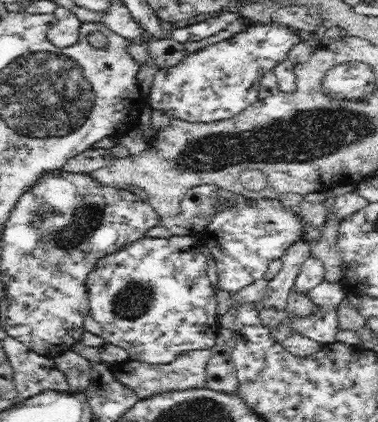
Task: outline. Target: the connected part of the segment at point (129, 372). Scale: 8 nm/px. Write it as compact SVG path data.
M192 350L191 352L180 353L169 363L151 364L146 361L125 360L113 365L113 377L121 383L130 387L139 400L150 395L163 393L169 390L184 390L191 388L205 388L205 366L207 365L210 353L208 350Z

